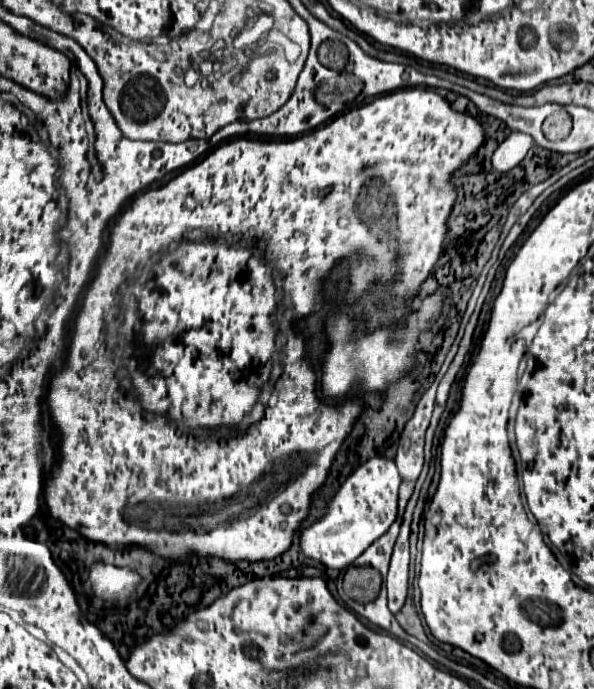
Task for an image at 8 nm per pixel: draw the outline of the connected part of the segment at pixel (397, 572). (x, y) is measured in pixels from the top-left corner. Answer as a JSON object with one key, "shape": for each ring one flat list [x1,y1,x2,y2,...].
{"shape":[[404,520,400,528,400,536,396,540,392,560,390,560,390,570,386,576,386,588,388,588,388,608,392,614,396,614,407,598,409,587,409,564,410,547,408,534,410,534,410,522]]}

